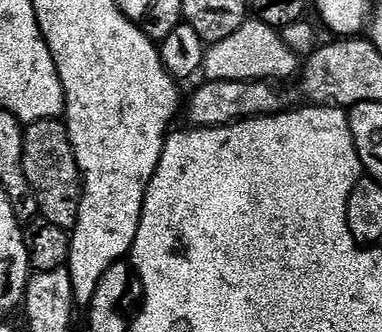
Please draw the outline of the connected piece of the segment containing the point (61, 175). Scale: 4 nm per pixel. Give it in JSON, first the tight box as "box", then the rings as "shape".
{"box":[22,120,82,231],"shape":[[[63,120],[35,121],[25,128],[22,167],[26,171],[29,190],[40,208],[39,216],[54,223],[54,227],[71,231],[78,219],[82,182],[68,126]]]}

